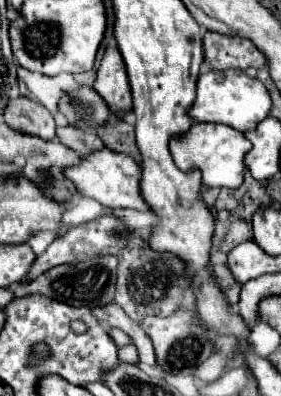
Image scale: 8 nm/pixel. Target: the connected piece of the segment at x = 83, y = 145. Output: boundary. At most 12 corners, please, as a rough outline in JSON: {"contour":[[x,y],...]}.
{"contour":[[57,128],[57,138],[81,156],[103,148],[95,132]]}

